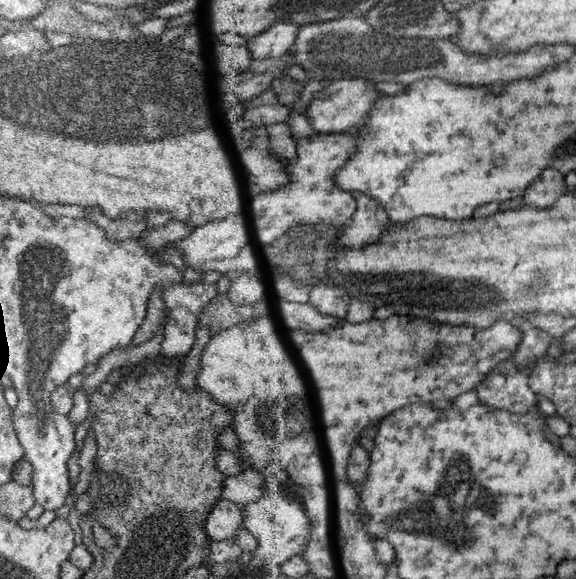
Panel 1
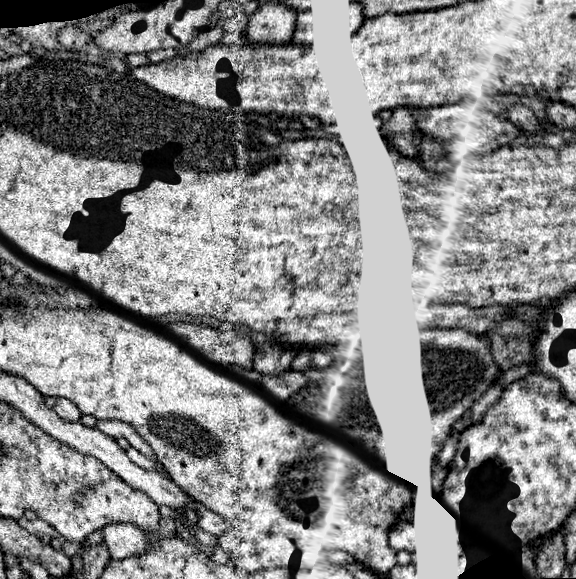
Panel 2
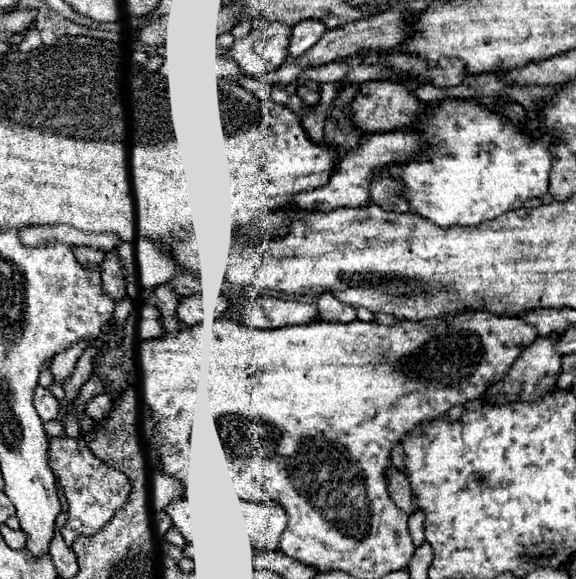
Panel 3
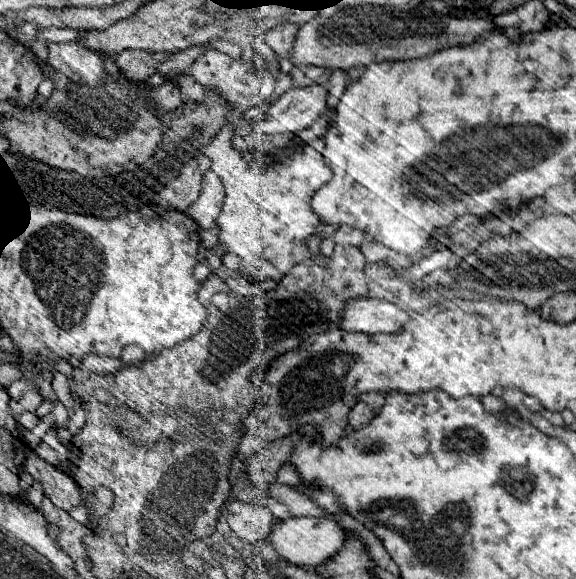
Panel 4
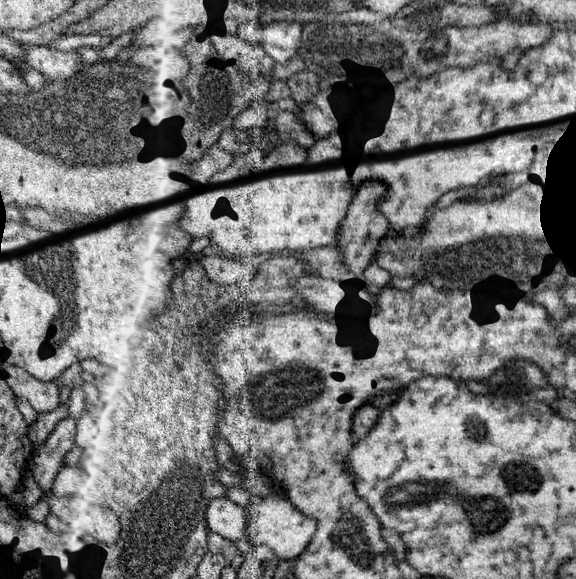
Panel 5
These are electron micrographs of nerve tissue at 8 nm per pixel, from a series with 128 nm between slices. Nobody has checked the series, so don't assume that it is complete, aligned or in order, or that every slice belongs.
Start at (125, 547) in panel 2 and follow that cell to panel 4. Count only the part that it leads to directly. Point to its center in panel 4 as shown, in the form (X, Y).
(251, 523)

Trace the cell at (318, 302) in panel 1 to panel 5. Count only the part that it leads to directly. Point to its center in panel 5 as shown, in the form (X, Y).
(359, 234)

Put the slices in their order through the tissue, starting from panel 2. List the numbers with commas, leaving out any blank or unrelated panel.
2, 3, 1, 5, 4

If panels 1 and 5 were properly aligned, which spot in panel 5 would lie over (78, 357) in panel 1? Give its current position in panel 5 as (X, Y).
(71, 356)

